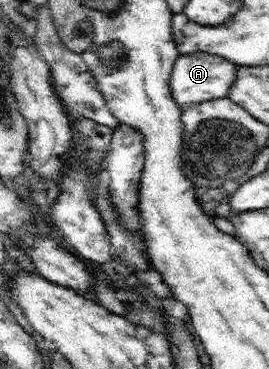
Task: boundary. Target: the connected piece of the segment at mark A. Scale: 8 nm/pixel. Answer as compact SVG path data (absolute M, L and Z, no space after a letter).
M208 52L182 54L176 60L169 82L172 99L178 103L180 110L184 110L192 103L227 97L230 86L236 80L236 70L238 70L236 65L220 55Z

